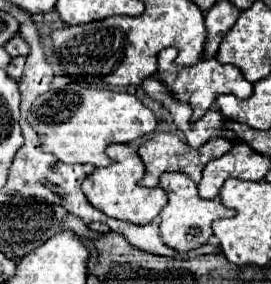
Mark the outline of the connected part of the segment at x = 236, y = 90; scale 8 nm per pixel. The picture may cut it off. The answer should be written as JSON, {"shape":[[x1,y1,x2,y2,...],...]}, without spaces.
{"shape":[[166,48,158,54,156,78,160,78,160,82,164,82,168,86,168,90,172,92,174,98,178,98,180,102,188,102,192,106,192,110,194,110,192,124,208,112,208,108,214,104,214,100,220,94,234,94,236,98,250,98,252,96,252,84,246,82,244,74,236,66,230,66,230,64,222,66,216,58,202,60,194,66,176,66,174,58,176,58,174,48]]}

